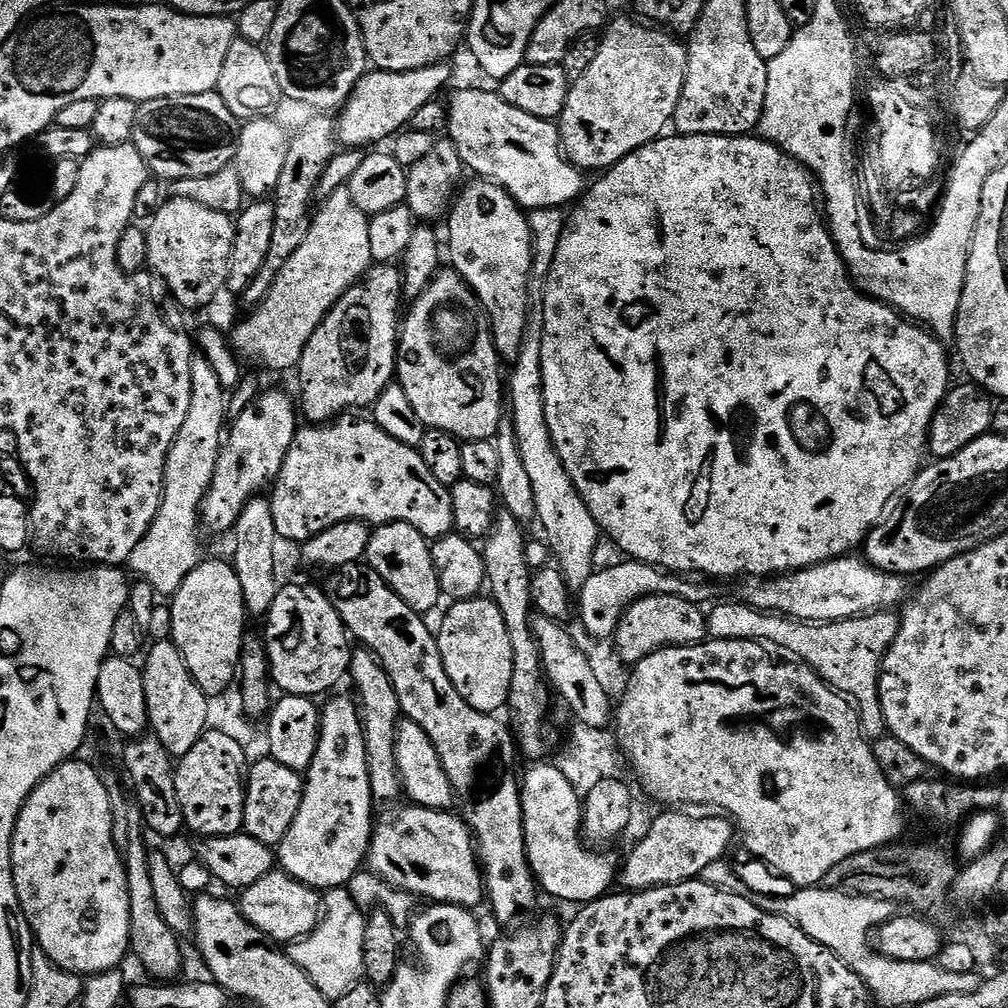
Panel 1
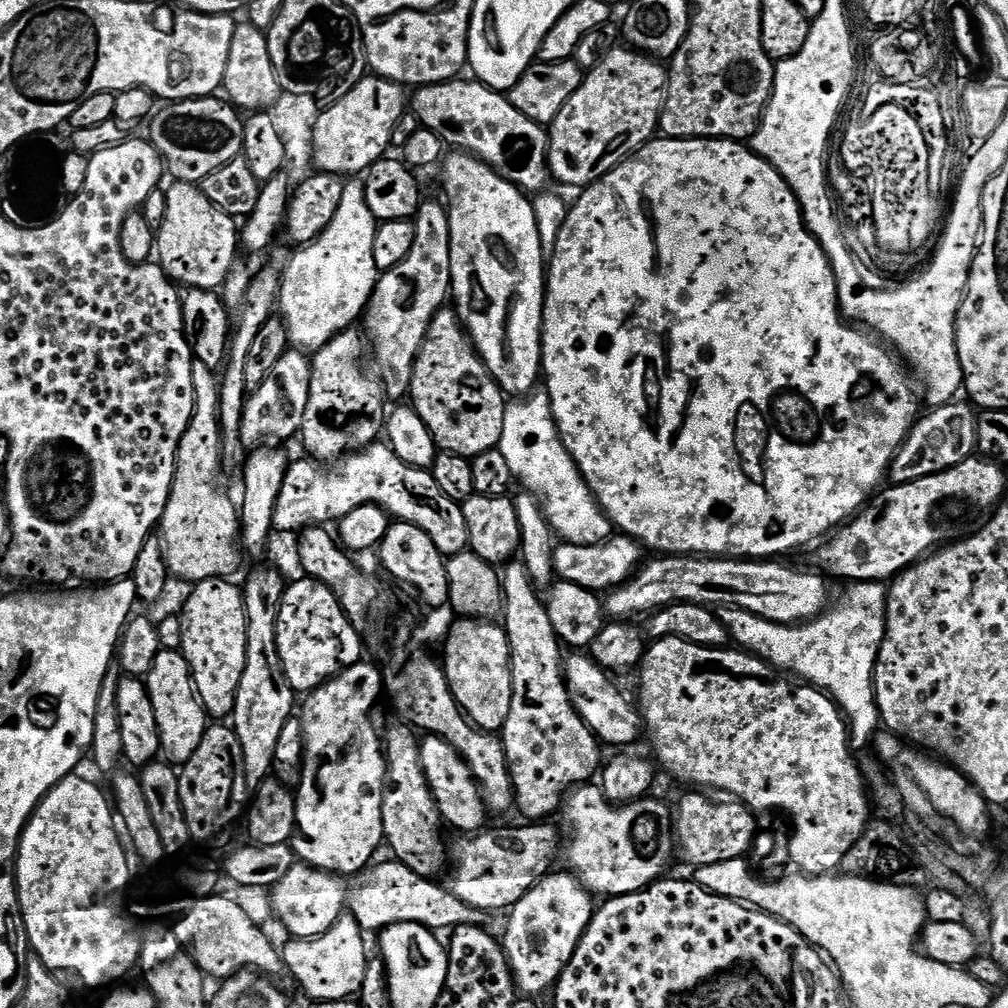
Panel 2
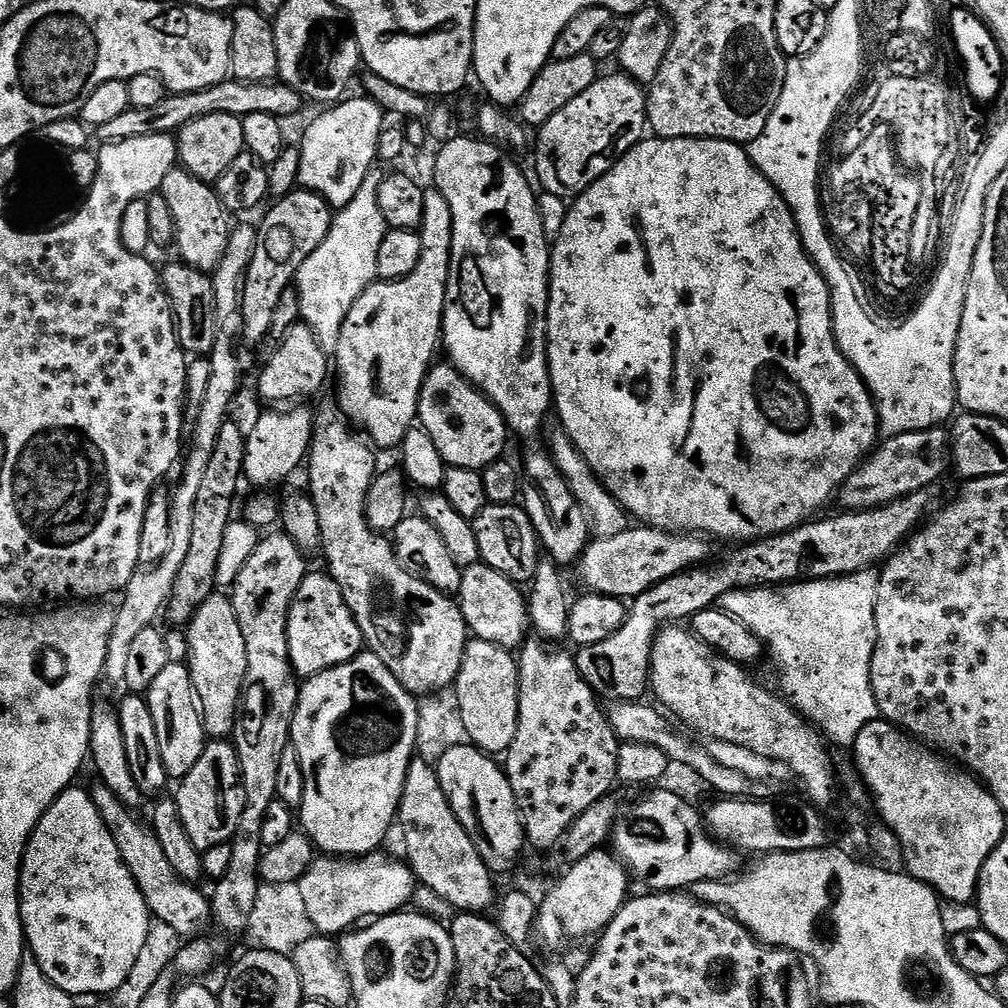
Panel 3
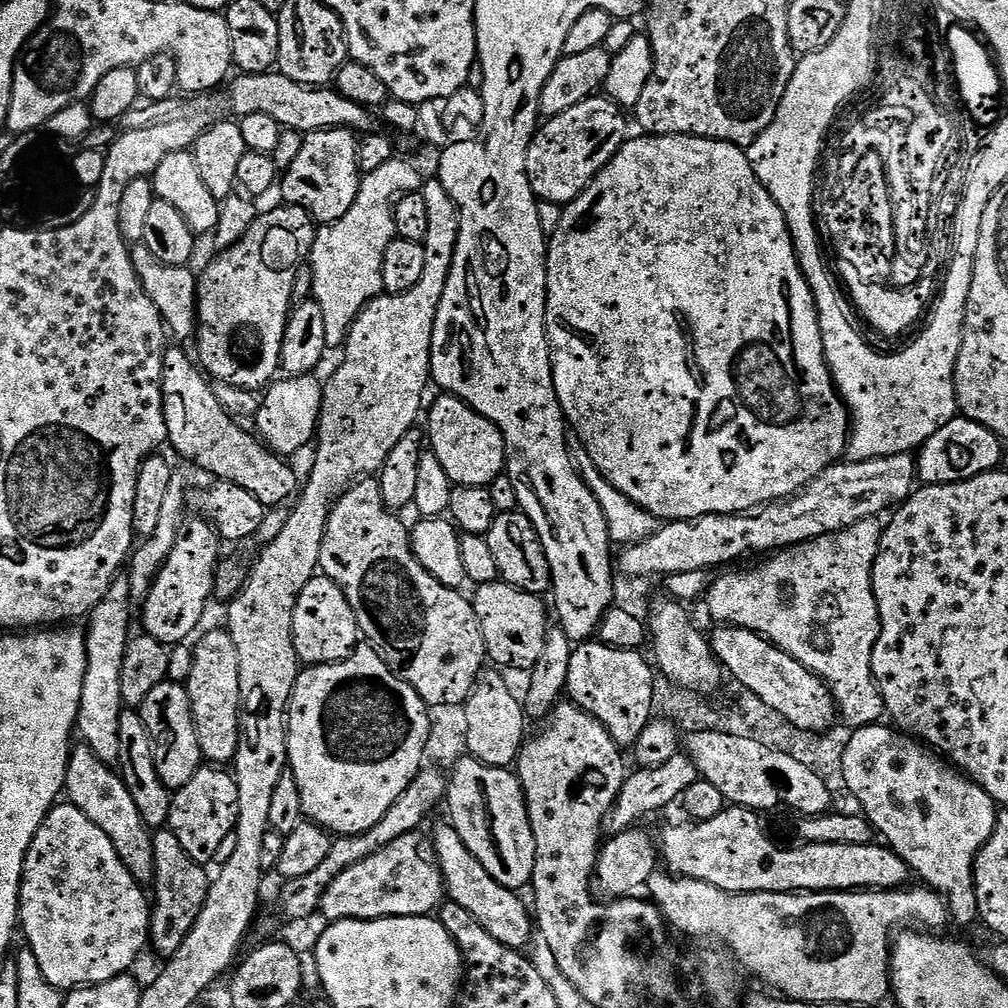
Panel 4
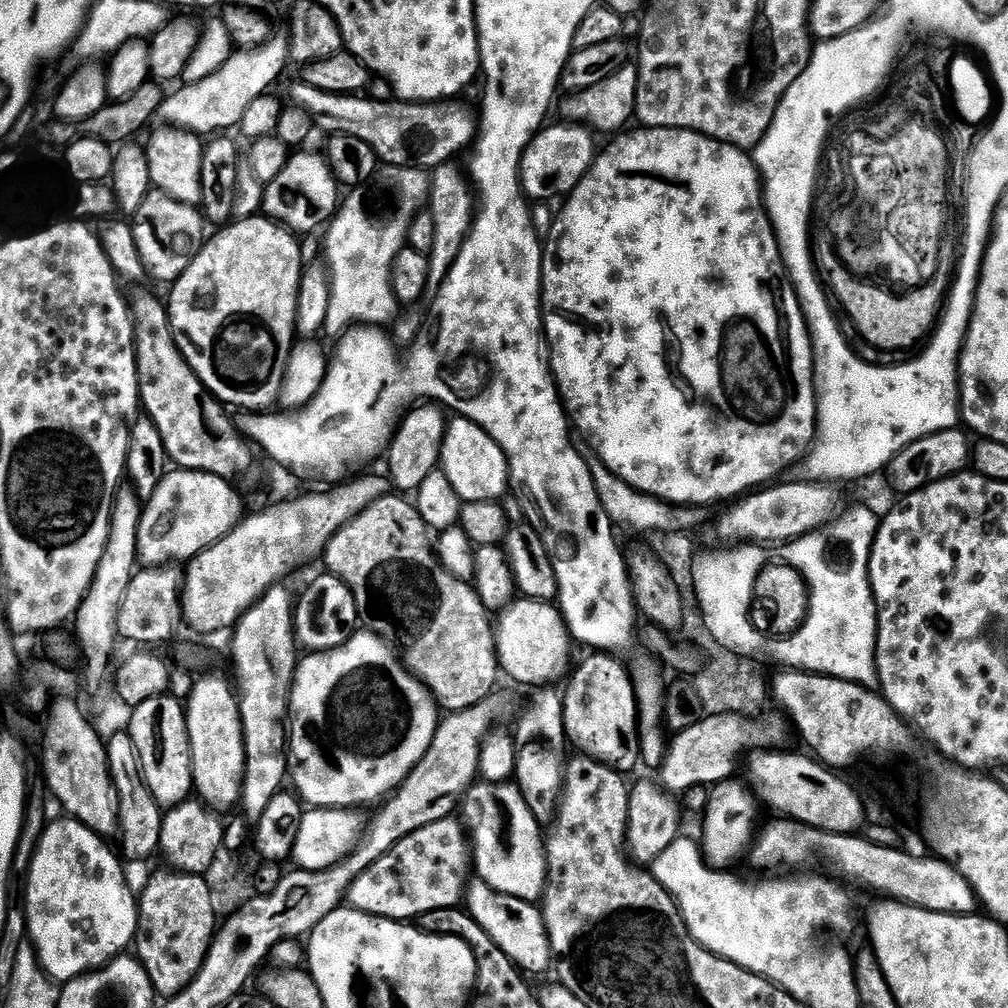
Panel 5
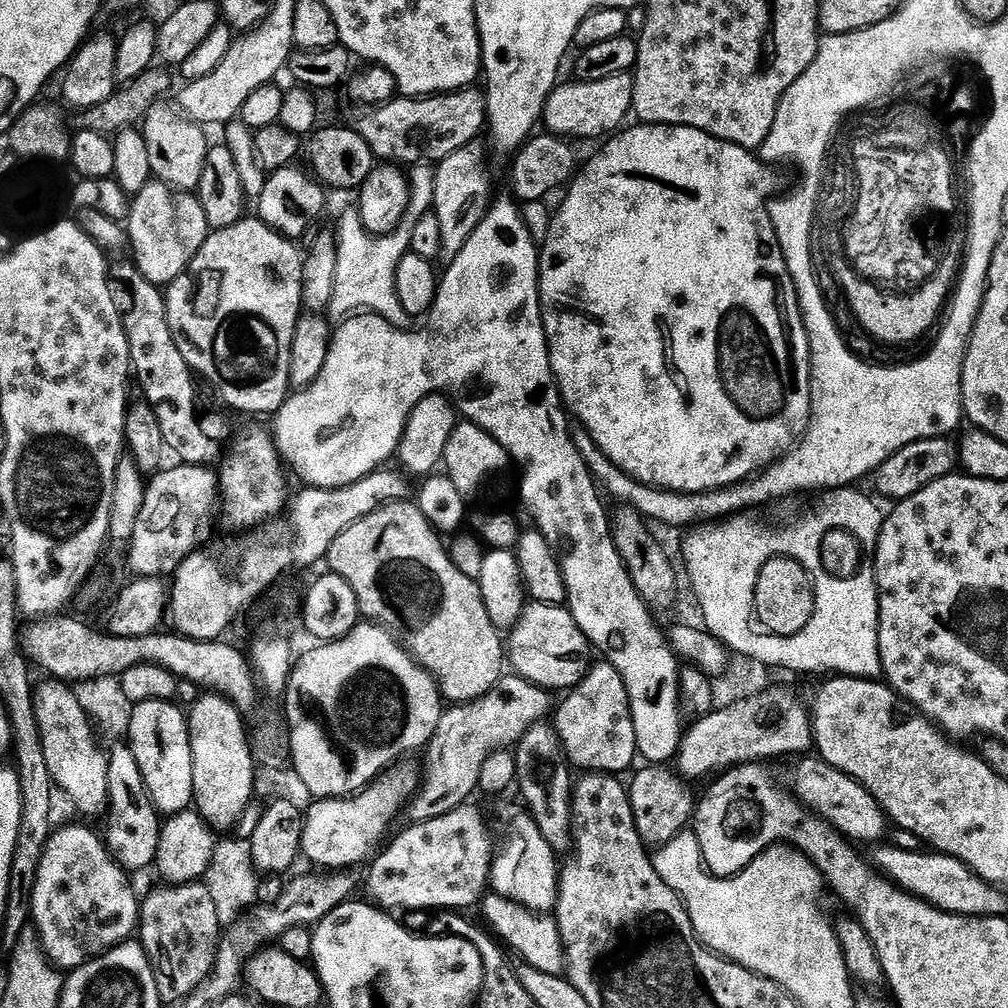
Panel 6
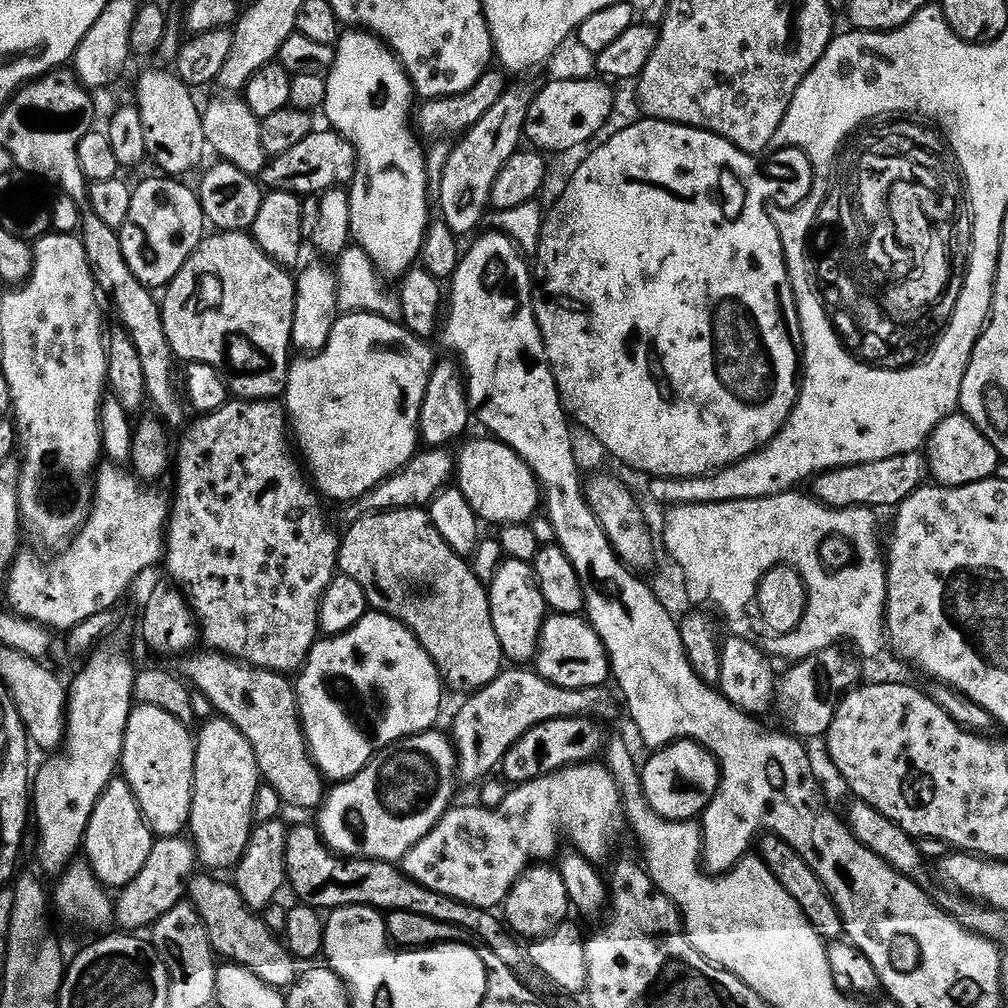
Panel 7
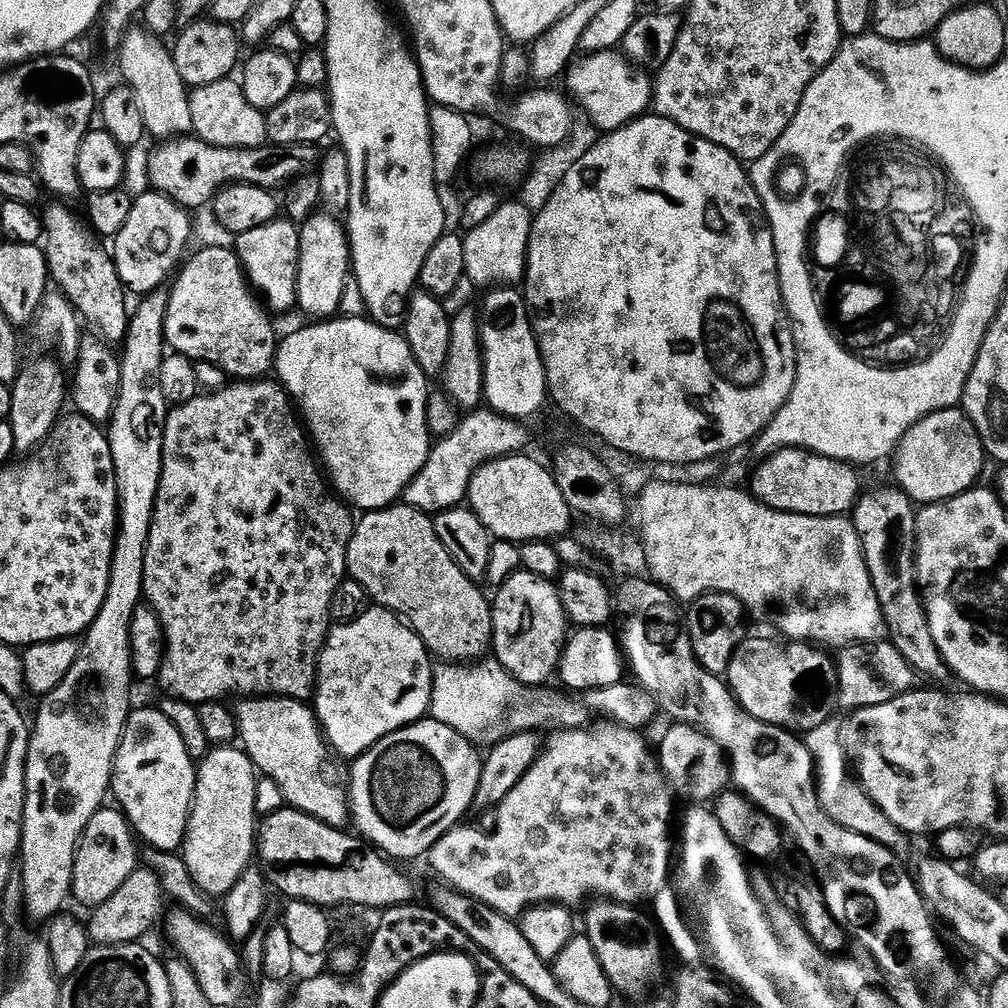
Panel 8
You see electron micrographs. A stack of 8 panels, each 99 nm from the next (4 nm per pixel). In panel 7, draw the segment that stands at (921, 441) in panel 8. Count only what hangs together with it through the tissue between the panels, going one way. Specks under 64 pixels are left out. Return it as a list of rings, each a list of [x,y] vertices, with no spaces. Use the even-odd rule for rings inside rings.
[[[953,414],[944,419],[928,437],[926,463],[929,477],[939,487],[957,488],[993,479],[1000,466],[1001,458],[998,450],[994,450],[994,446],[986,438],[986,434],[982,434],[982,430],[974,426],[969,416]]]

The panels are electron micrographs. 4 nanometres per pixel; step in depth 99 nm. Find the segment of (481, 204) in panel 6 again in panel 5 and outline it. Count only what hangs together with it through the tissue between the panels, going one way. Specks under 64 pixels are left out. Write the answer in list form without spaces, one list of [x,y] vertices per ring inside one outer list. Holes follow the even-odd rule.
[[[455,163],[438,165],[431,169],[432,189],[428,192],[427,207],[434,214],[434,246],[428,256],[430,274],[428,288],[435,290],[442,286],[448,271],[454,266],[458,254],[468,237],[474,219],[474,188],[465,173],[455,168]]]

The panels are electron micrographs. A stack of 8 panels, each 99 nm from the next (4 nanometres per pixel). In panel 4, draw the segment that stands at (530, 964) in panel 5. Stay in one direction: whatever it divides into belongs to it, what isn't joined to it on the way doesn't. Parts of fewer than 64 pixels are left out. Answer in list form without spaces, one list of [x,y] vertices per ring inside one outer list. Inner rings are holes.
[[[444,822],[433,830],[432,836],[430,835],[430,848],[437,864],[440,865],[440,873],[444,875],[447,899],[462,906],[462,910],[470,910],[470,914],[474,914],[474,918],[478,918],[485,930],[494,938],[498,938],[498,942],[502,942],[508,948],[527,949],[534,935],[534,920],[530,915],[529,905],[527,908],[516,897],[519,895],[513,889],[502,886],[494,878],[490,878],[486,866],[482,866],[482,862],[478,862],[478,858],[470,854],[466,842],[462,842],[451,823]]]

